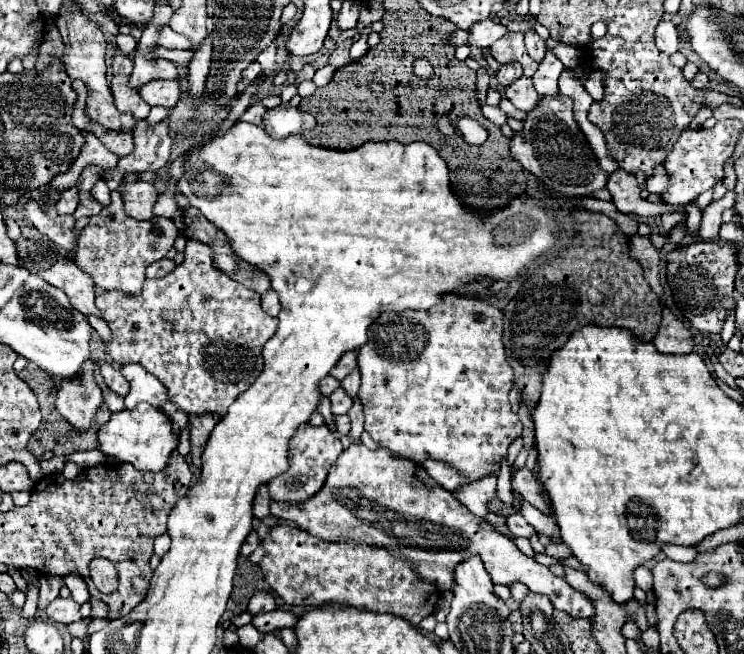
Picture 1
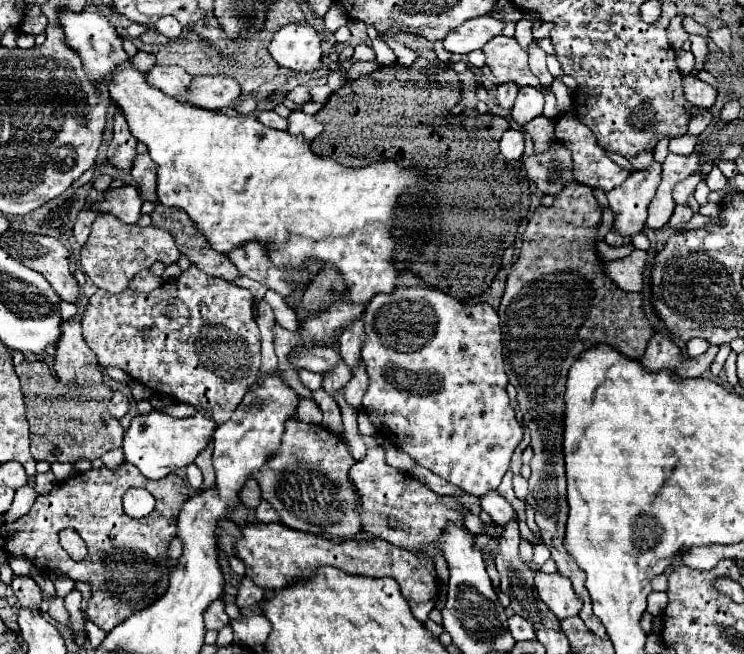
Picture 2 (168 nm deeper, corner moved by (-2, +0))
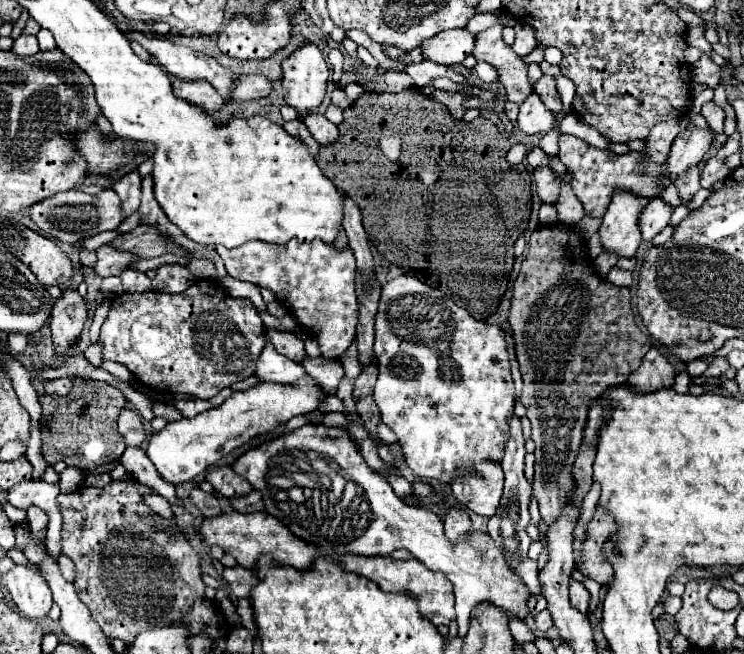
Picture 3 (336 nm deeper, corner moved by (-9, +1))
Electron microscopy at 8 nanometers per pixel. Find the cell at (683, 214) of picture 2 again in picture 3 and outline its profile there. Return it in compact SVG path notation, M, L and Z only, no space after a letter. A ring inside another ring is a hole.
M692 168L686 174L680 174L680 178L676 180L676 188L680 192L682 204L686 206L692 200L692 196L702 188L700 186L700 170L698 168Z

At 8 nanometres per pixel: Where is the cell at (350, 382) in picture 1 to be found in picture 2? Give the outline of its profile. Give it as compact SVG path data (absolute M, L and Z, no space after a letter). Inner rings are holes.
M359 317L359 321L353 321L351 325L347 325L343 335L339 337L339 353L341 353L343 361L347 361L347 365L351 369L355 369L359 365L359 361L361 361L363 341L365 341L363 317Z

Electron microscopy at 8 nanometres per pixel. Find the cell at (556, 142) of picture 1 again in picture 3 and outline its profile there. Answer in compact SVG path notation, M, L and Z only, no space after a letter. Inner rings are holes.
M546 166L534 168L534 182L538 186L538 194L542 198L542 202L556 202L560 196L560 186L562 180Z

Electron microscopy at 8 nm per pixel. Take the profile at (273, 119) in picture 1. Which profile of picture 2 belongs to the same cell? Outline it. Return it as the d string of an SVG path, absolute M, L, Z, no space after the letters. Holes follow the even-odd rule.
M293 111L289 115L289 133L291 135L305 135L305 139L311 141L323 133L323 125L315 117L311 117L303 111Z

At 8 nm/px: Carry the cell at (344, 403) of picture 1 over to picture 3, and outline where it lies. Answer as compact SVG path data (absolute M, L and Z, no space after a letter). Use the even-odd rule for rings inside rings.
M252 240L234 250L218 246L216 252L224 260L226 270L232 278L238 278L244 282L256 282L258 286L268 288L276 294L278 302L282 302L300 320L302 328L312 338L316 338L316 342L320 344L322 360L336 362L346 354L348 346L354 340L356 324L358 324L358 300L356 300L356 282L354 282L356 260L354 260L354 256L350 256L350 250L338 252L334 246L326 246L322 242L300 244L298 240L290 240L286 244L270 244L270 242Z

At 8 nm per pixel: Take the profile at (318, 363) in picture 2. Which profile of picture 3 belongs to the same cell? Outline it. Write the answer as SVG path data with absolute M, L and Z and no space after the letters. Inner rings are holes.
M266 330L266 334L270 336L270 340L274 340L274 346L286 358L290 358L294 362L302 362L302 360L308 358L308 354L304 350L304 342L296 334L292 334L292 332L280 332L280 330Z

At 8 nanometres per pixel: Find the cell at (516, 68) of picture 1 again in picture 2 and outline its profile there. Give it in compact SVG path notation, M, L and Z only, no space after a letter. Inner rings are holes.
M503 83L503 85L499 85L497 87L497 101L499 101L499 105L509 111L513 107L513 103L515 103L517 91L519 91L519 87L515 83Z

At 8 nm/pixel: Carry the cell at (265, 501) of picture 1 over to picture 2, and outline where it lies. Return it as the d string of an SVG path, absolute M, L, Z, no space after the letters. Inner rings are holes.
M247 479L247 485L243 485L243 489L239 491L239 499L241 499L241 505L245 505L247 509L255 509L259 505L261 489L255 479Z

